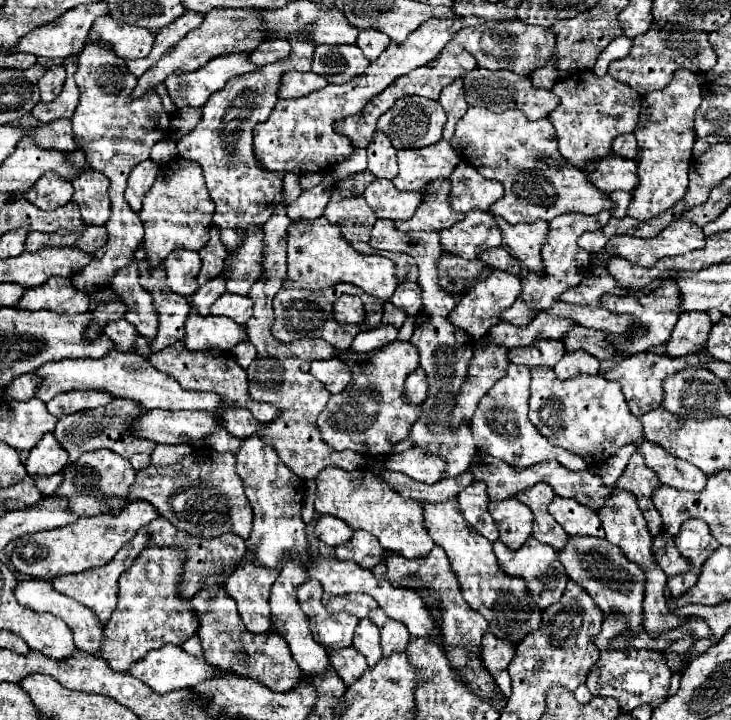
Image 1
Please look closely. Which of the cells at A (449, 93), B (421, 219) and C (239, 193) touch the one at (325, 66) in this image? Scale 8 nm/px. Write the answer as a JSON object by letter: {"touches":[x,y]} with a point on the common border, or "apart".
{"A":"apart","B":"apart","C":{"touches":[312,58]}}

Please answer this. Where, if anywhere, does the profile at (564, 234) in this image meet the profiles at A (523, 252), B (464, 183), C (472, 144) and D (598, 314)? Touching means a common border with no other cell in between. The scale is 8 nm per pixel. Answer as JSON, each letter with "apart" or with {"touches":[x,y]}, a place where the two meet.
{"A":{"touches":[542,256]},"B":"apart","C":{"touches":[579,212]},"D":{"touches":[549,307]}}

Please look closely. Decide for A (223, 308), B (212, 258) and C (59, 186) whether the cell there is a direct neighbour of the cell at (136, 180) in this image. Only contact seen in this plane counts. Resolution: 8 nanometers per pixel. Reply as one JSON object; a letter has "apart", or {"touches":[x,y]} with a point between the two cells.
{"A":"apart","B":"apart","C":"apart"}

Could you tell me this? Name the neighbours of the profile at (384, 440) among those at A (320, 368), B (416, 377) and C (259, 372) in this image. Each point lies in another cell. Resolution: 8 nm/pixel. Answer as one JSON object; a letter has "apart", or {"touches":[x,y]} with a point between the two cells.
{"A":{"touches":[350,374]},"B":{"touches":[403,389]},"C":{"touches":[320,430]}}

